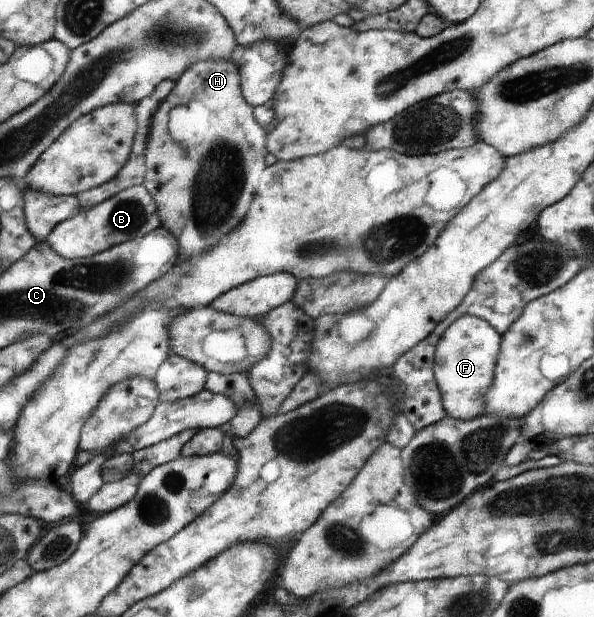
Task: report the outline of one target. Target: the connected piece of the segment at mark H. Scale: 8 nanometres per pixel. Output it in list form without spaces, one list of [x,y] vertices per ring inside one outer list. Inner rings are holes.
[[[199,60],[194,62],[180,76],[173,86],[170,94],[158,113],[152,119],[150,137],[146,147],[146,165],[144,188],[152,193],[157,205],[157,213],[161,219],[162,227],[165,227],[178,238],[181,252],[179,262],[187,260],[191,256],[198,256],[206,250],[218,244],[219,239],[227,235],[234,227],[237,227],[246,211],[249,210],[253,200],[254,189],[260,185],[260,178],[266,170],[266,155],[268,149],[265,147],[267,133],[257,123],[253,115],[253,108],[246,103],[241,95],[240,69],[236,63],[231,61]],[[198,101],[200,107],[208,111],[208,127],[204,132],[204,139],[196,146],[179,145],[170,134],[168,123],[169,113],[172,107],[178,105],[190,105]]]

